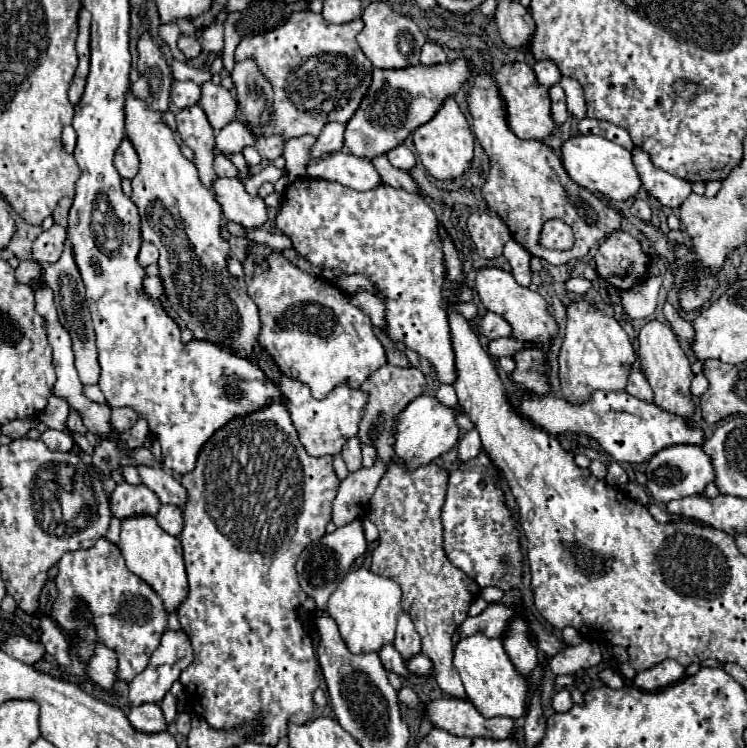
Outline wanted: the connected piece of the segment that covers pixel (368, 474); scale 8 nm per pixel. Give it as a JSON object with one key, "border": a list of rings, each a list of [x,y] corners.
{"border":[[[377,459],[371,469],[359,469],[355,473],[349,473],[341,481],[337,497],[333,501],[333,523],[337,527],[343,527],[347,521],[353,519],[363,519],[367,515],[369,499],[377,489],[383,471],[383,461]]]}

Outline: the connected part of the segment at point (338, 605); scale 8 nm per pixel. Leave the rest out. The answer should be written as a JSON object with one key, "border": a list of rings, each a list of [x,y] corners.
{"border":[[[357,569],[347,573],[339,587],[333,591],[327,611],[353,653],[379,651],[383,645],[393,643],[395,639],[395,625],[401,613],[401,589],[387,577],[379,577],[369,569]]]}

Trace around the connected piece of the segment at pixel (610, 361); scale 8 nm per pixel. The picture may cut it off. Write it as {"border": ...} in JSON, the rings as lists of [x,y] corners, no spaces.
{"border":[[[575,301],[567,307],[567,329],[559,353],[559,381],[563,397],[569,403],[575,405],[585,403],[597,389],[615,393],[625,391],[633,363],[635,363],[633,345],[617,319],[601,313],[587,301]]]}

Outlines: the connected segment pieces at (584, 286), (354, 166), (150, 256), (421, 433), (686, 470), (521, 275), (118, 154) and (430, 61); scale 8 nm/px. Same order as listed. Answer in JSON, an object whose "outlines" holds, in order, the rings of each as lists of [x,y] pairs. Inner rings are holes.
{"outlines":[[[[569,277],[569,279],[565,281],[565,289],[567,289],[569,293],[575,293],[575,295],[585,295],[585,291],[591,289],[591,283],[589,283],[587,279],[583,279],[583,277],[577,277],[577,279]]],[[[335,151],[329,157],[311,161],[307,165],[307,175],[313,179],[337,181],[355,191],[367,191],[381,185],[379,173],[375,167],[361,157],[355,157],[347,151]]],[[[141,243],[141,249],[139,249],[139,255],[137,255],[137,261],[139,261],[139,265],[141,267],[147,267],[147,265],[151,265],[151,263],[155,263],[157,261],[157,257],[159,257],[159,253],[157,253],[157,249],[155,249],[155,245],[151,245],[151,243]]],[[[419,395],[415,401],[407,405],[407,409],[399,415],[397,423],[397,441],[395,441],[395,451],[397,457],[401,457],[409,469],[415,469],[419,465],[427,465],[433,459],[441,457],[447,453],[451,447],[455,447],[459,439],[459,427],[455,423],[455,409],[439,403],[433,395]]],[[[671,445],[657,451],[645,469],[647,475],[647,491],[655,503],[667,503],[671,499],[681,499],[687,495],[701,493],[707,483],[711,483],[713,469],[711,459],[697,445]]],[[[511,239],[511,241],[505,245],[503,255],[509,259],[511,269],[513,269],[513,277],[517,279],[517,283],[523,285],[523,287],[529,287],[529,283],[531,283],[531,269],[529,269],[529,259],[531,259],[531,255],[527,253],[527,249],[521,247],[517,241]]],[[[125,137],[119,145],[119,149],[115,151],[115,167],[119,171],[121,177],[125,179],[133,179],[139,171],[139,157],[135,147],[131,145],[131,141]]],[[[427,41],[421,49],[421,65],[435,65],[435,63],[445,63],[445,51],[441,49],[441,45]]]]}

